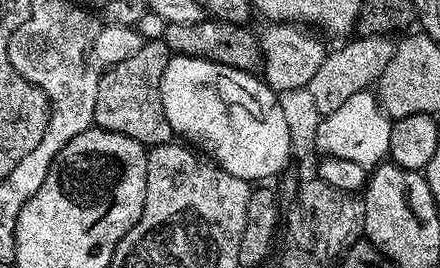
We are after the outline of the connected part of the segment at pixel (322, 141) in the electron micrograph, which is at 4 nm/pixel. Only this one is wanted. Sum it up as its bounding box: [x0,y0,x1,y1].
[317,91,393,166]

